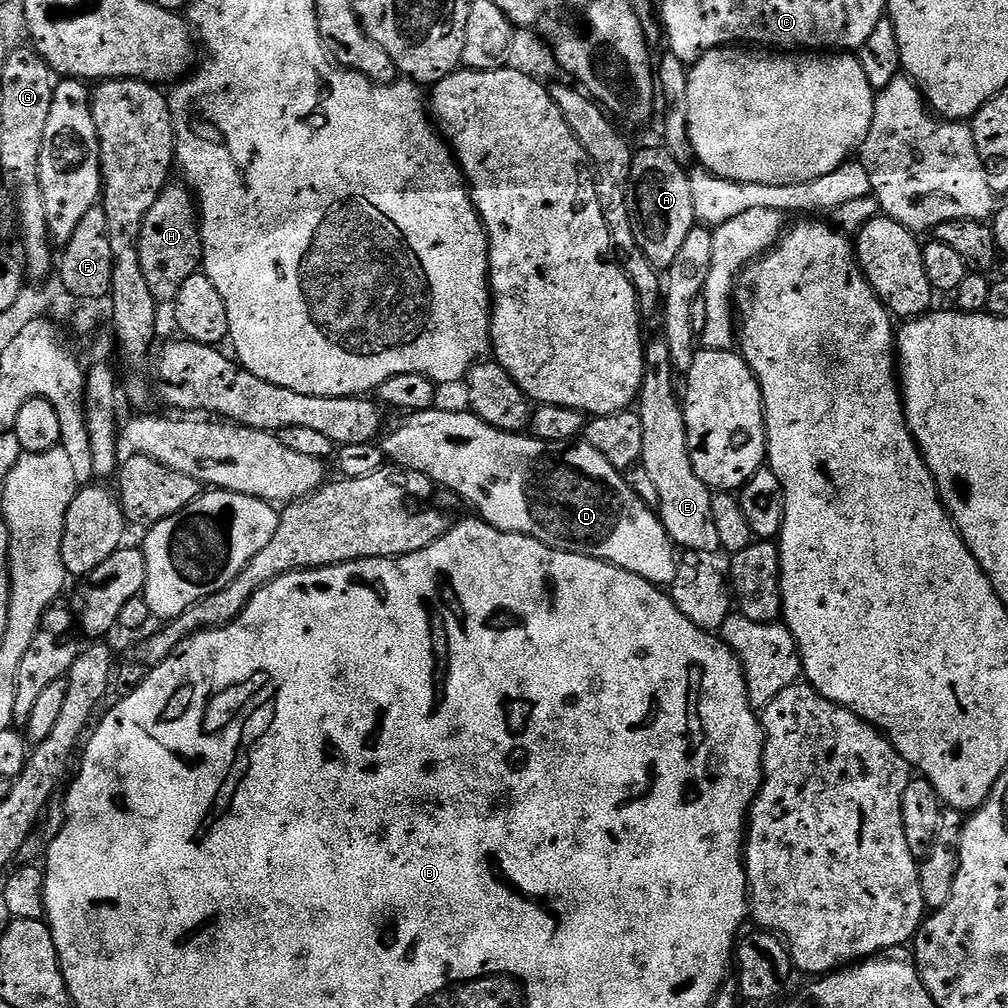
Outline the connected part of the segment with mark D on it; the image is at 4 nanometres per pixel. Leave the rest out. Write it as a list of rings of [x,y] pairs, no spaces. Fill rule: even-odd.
[[[437,406],[426,410],[425,412],[417,412],[408,414],[403,417],[404,420],[388,437],[385,435],[384,452],[389,456],[391,463],[398,468],[409,468],[411,472],[418,474],[426,474],[432,480],[432,483],[441,489],[449,488],[456,496],[461,496],[468,504],[473,504],[477,508],[479,519],[485,520],[490,526],[494,526],[503,532],[517,532],[523,536],[534,538],[538,542],[542,542],[546,546],[556,548],[559,552],[573,552],[579,556],[589,556],[595,560],[604,560],[607,564],[618,566],[622,570],[626,570],[630,574],[638,574],[642,578],[646,578],[651,584],[657,586],[668,586],[676,580],[678,570],[676,570],[677,549],[674,547],[672,540],[668,537],[668,531],[664,529],[664,523],[660,521],[659,515],[646,502],[642,502],[642,498],[636,493],[631,486],[628,485],[625,473],[620,472],[614,466],[610,466],[610,462],[606,462],[606,458],[602,458],[602,454],[598,454],[598,450],[594,450],[594,446],[590,446],[587,442],[573,442],[566,444],[547,444],[536,439],[531,434],[517,434],[514,432],[503,432],[494,426],[490,426],[486,422],[482,422],[482,418],[478,418],[471,410],[463,410],[464,412],[443,412],[443,407]]]

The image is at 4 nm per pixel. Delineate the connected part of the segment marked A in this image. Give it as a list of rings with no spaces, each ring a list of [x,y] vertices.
[[[663,147],[644,148],[635,153],[632,157],[632,182],[630,185],[630,219],[632,222],[632,233],[636,239],[636,245],[644,251],[644,256],[652,263],[652,267],[657,270],[666,270],[674,262],[674,258],[678,258],[678,252],[682,250],[682,246],[686,243],[686,238],[690,238],[690,230],[697,227],[698,221],[695,216],[694,201],[691,197],[691,182],[689,173],[686,171],[685,165],[679,164],[672,155]]]

